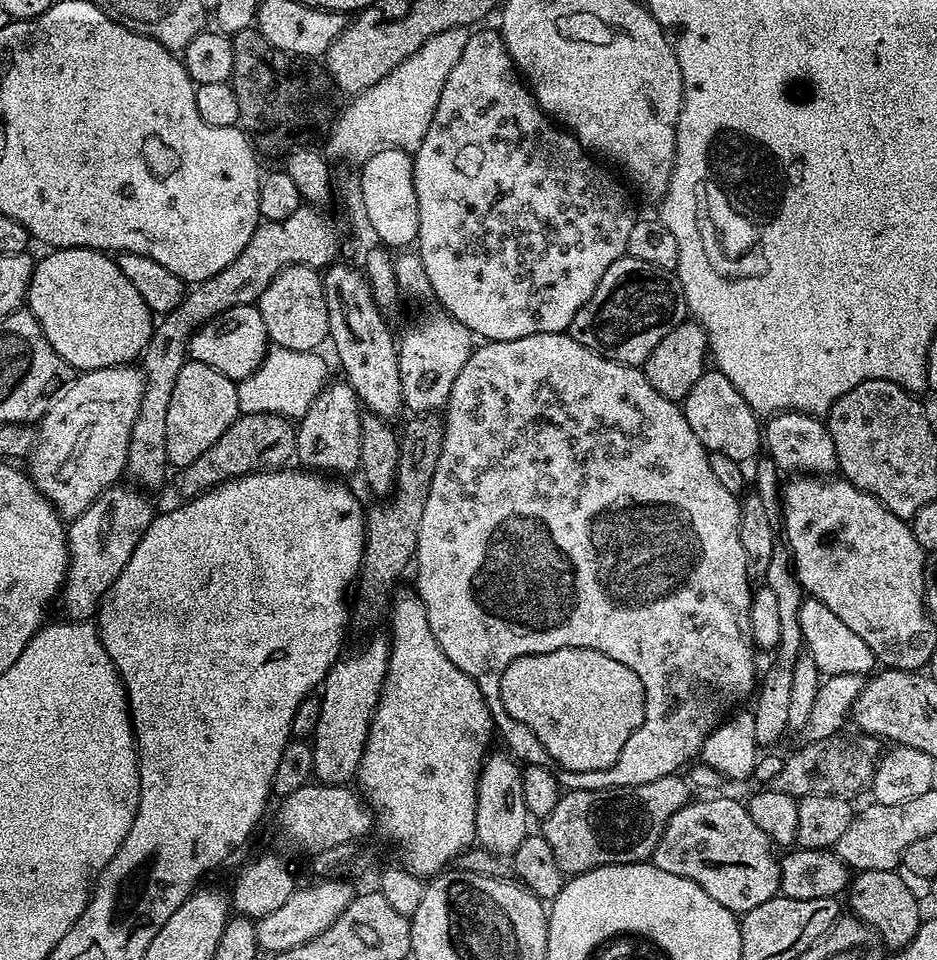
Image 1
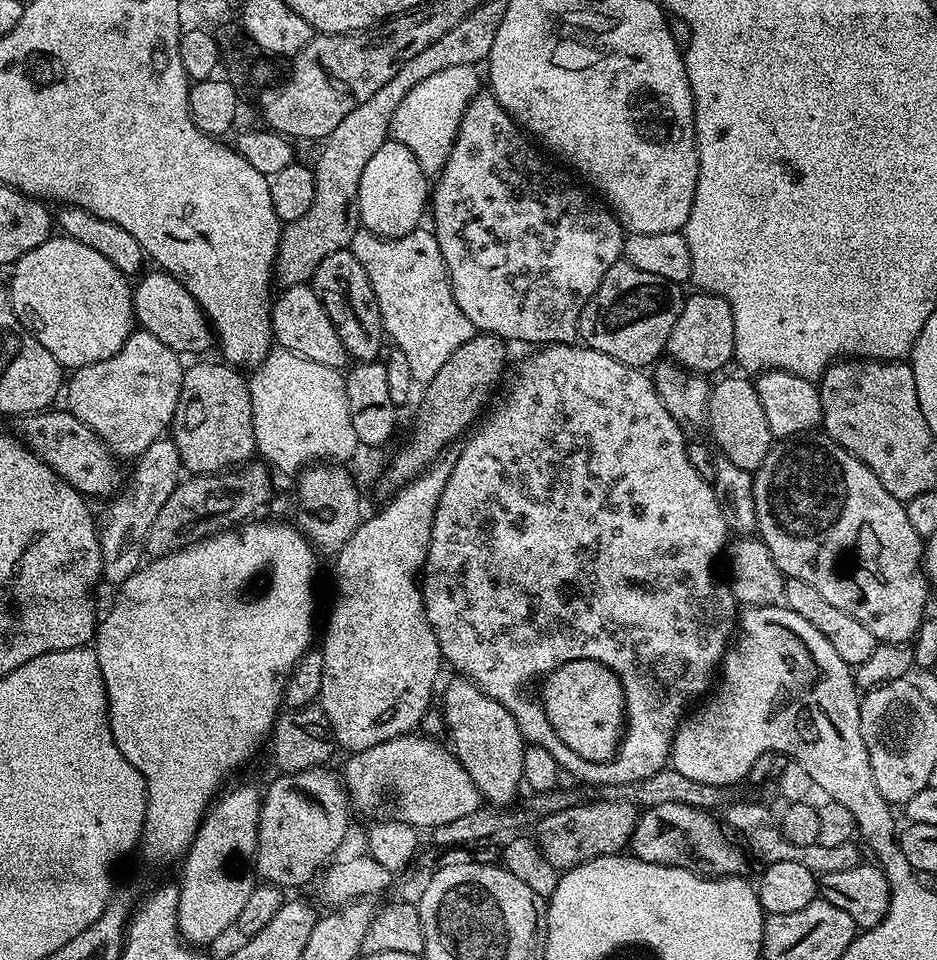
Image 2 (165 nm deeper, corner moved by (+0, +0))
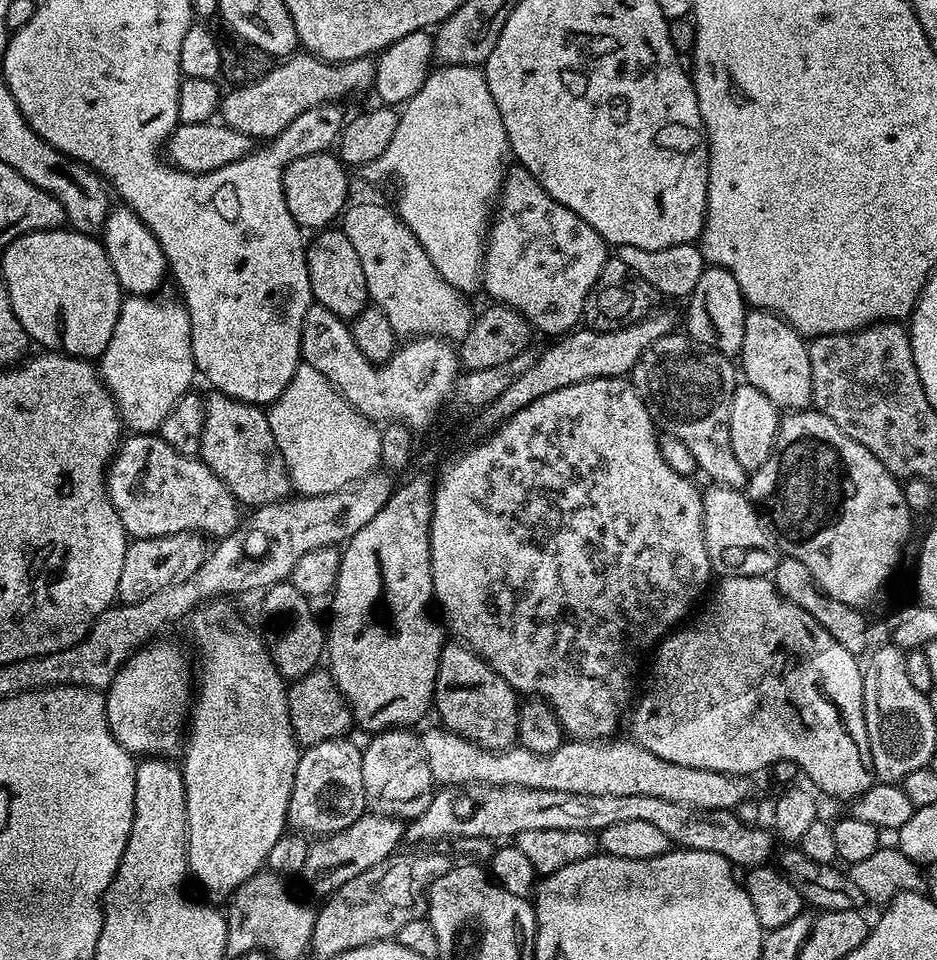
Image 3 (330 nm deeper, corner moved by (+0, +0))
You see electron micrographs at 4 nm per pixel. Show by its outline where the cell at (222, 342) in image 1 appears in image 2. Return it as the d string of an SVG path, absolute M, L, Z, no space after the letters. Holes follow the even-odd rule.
M145 271L135 281L132 290L132 315L135 323L143 331L154 334L158 342L166 342L166 346L181 354L204 352L211 344L213 347L214 332L210 321L198 306L196 299L188 293L186 286L182 286L182 282L174 279L169 272L151 271Z

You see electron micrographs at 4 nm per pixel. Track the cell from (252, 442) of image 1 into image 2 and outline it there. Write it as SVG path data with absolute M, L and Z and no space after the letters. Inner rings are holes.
M248 462L235 470L225 470L211 474L192 474L181 479L180 484L166 498L158 518L148 531L146 552L149 557L157 558L177 552L187 544L197 544L217 532L229 531L257 515L260 507L273 499L272 476L269 465L264 462Z

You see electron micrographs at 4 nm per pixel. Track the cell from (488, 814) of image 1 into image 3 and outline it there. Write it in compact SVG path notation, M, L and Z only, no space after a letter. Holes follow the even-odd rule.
M463 642L445 643L444 649L440 651L434 712L440 715L439 723L449 732L458 734L478 746L489 748L491 752L503 752L505 748L511 748L517 743L518 693L508 685L506 678L498 675L490 664Z

